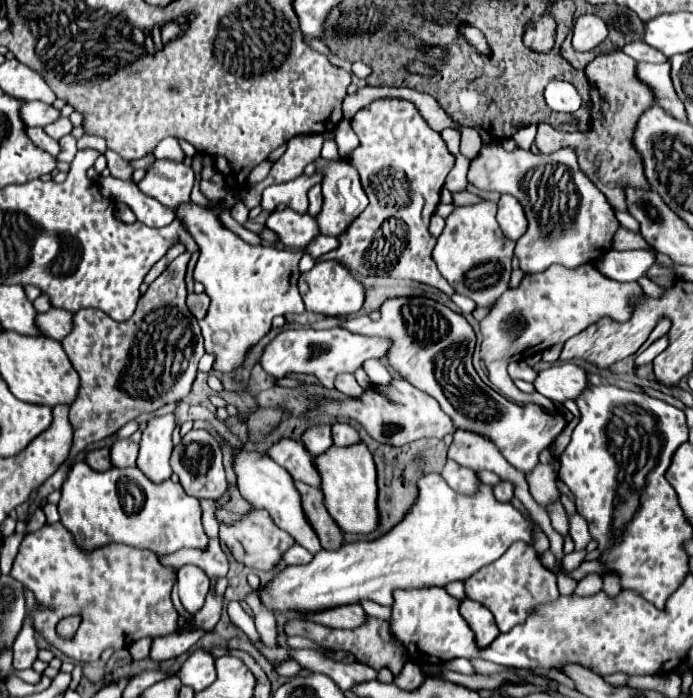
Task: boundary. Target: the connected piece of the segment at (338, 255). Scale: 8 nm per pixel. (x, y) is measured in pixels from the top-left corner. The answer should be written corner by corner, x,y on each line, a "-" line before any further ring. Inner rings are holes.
399,99
373,101
365,109
357,111
351,125
359,135
359,147
349,153
349,161
351,165
355,165
361,177
361,185
369,197
369,205
351,223
347,233
339,237
341,241
339,249
333,251
331,255
325,255
323,259
335,259
359,275
385,275
385,277
397,277
397,279
413,279
413,281
437,287
447,295
453,295
455,291
441,277
431,257
431,251
437,239
429,233
429,219
439,205
439,193
447,173
455,165
455,157
449,153
441,135
427,125
427,121
409,101
399,101

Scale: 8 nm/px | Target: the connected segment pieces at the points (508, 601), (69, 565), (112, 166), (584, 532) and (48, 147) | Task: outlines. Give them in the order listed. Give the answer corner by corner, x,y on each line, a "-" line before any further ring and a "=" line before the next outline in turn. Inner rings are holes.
519,541
513,543
503,557
499,557
497,561
479,569
473,577
469,577
465,581
465,595
485,605
493,613
499,631
507,633
515,625
521,625
527,619
527,613
531,613
531,609
555,601
559,597
559,591
557,591
557,577
541,565
535,549
533,547
529,549
525,543
=
45,523
39,531
27,533
21,541
19,553
15,557
11,577
21,581
27,589
31,589
39,603
53,607
51,611
33,611
33,621
39,631
43,631
45,639
67,657
75,661
97,661
107,647
121,649
129,647
133,641
141,637
159,637
177,633
179,615
171,603
171,587
175,585
175,569
165,567
157,561
157,555
147,549
129,549
127,545
105,545
103,549
95,549
95,553
83,553
75,539
61,523
-
81,615
81,625
73,633
71,639
63,639
57,633
57,623
65,617
=
107,151
105,157
107,157
107,163
109,163
107,167
109,167
109,171
111,171
113,177
117,177
117,179
127,179
127,181
133,177
133,167
131,167
125,159
121,159
117,153
=
579,513
569,517
569,535
573,537
575,551
583,551
587,547
587,543
591,541
587,521
=
31,127
31,129
27,129
27,135
29,135
29,139
31,139
37,147
41,147
43,151
51,153
53,157
59,155
59,143
57,143
55,139
51,139
41,127

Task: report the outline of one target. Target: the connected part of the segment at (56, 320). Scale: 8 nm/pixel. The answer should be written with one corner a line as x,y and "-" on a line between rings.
49,309
47,313
37,315
39,333
55,341
61,341
71,331
71,323
73,323
73,313
67,313
63,309

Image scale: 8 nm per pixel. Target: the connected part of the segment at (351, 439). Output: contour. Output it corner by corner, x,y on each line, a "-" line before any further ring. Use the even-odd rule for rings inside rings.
333,423
331,425
331,433
333,433
333,443
339,445
339,447
355,445
355,443
361,441
357,431
349,423

